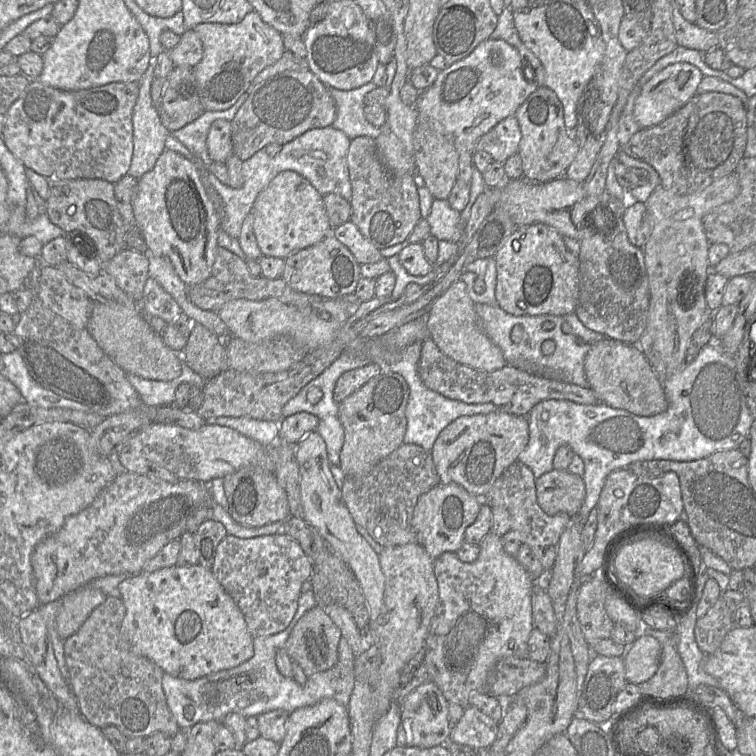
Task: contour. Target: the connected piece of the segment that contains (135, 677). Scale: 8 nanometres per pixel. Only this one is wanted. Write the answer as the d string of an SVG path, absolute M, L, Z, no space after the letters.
M107 597L90 613L81 627L65 639L64 652L69 684L79 703L80 714L98 728L116 726L127 738L148 737L157 731L174 735L180 727L167 705L162 688L164 671L152 660L132 651L130 641L122 628L125 614L126 608L120 597Z

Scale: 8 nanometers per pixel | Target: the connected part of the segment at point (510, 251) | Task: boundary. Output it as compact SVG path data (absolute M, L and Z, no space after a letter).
M530 224L516 228L511 236L506 240L504 245L494 255L496 264L496 288L495 296L497 305L502 308L505 312L515 316L538 316L538 315L554 315L554 316L565 316L572 312L575 312L578 297L579 297L579 261L576 255L572 254L564 243L563 236L555 229L550 228L544 224Z

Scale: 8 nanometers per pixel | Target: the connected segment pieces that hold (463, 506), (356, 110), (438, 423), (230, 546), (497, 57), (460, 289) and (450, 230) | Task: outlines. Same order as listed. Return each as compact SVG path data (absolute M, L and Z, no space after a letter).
M439 483L419 498L414 509L412 527L417 542L433 560L445 552L455 553L465 541L465 530L477 518L481 504L481 498L470 494L460 485Z
M373 81L356 89L342 91L328 87L336 104L336 119L331 126L344 132L351 140L360 136L376 139L385 128L370 124L364 114L364 98L376 89Z
M415 341L405 347L401 352L400 359L385 368L403 376L409 386L409 399L405 411L407 428L404 435L404 443L417 444L431 451L440 432L455 419L461 416L489 414L499 409L492 403L470 404L450 399L426 387L418 372L422 342Z
M285 533L238 538L226 535L218 544L212 573L233 598L253 638L276 634L292 621L302 584L312 575L312 561L300 544Z
M501 39L482 41L467 57L441 70L431 87L420 92L414 105L419 118L433 120L434 129L450 138L459 155L458 178L471 184L473 154L478 139L508 116L515 115L518 107L538 89L535 82L526 80L524 63L518 50Z
M460 279L434 303L428 315L427 328L442 353L461 364L484 371L499 370L507 365L501 349L486 334L467 286Z
M435 199L427 218L430 234L439 241L458 242L462 235L460 212L452 209L447 200Z

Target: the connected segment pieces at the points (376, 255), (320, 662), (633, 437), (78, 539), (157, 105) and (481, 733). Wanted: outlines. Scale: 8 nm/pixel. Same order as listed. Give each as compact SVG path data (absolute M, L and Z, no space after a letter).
M351 220L332 229L332 234L350 250L360 265L383 259L380 249L367 240Z
M316 605L308 610L296 623L284 649L293 662L297 663L306 676L332 668L338 660L338 646L342 638L340 629L334 624L327 611Z
M708 343L697 357L663 381L668 408L654 416L637 416L626 410L616 409L603 403L578 404L569 400L545 400L535 405L527 419L529 422L529 442L518 456L517 461L528 466L535 477L552 471L555 453L562 445L568 445L584 462L583 481L585 499L577 514L582 526L590 511L597 505L607 476L630 464L644 460L671 460L688 462L705 458L720 451L736 450L749 437L754 416L747 405L746 396L737 381L735 357L728 355L718 343Z
M129 471L119 473L88 507L68 517L57 532L40 541L33 550L31 564L40 605L61 599L67 593L100 577L140 573L163 546L172 540L180 539L184 532L189 532L186 531L186 523L198 508L210 505L210 485L205 482L180 479L176 483L169 483Z
M174 67L167 78L154 77L151 100L162 125L174 132L204 113L192 67Z
M473 706L464 709L461 719L452 725L449 742L467 745L481 752L496 739L498 723Z

